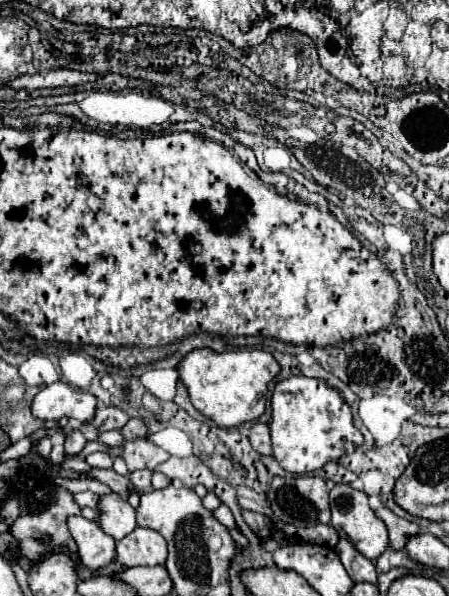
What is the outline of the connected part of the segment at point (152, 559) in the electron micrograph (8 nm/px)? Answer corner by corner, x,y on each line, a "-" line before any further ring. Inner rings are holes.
135,527
117,541
117,559
125,567
163,565
167,559
167,541
153,529

